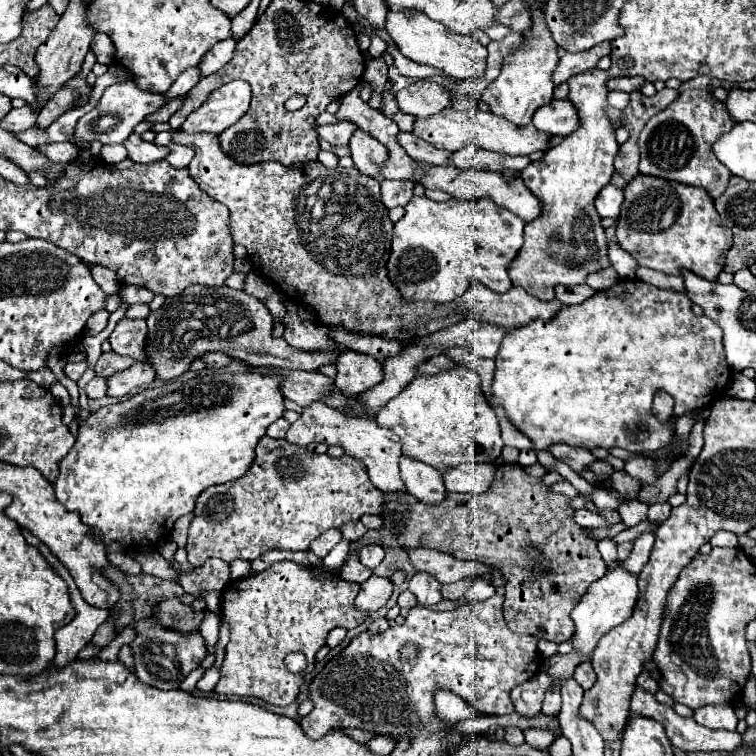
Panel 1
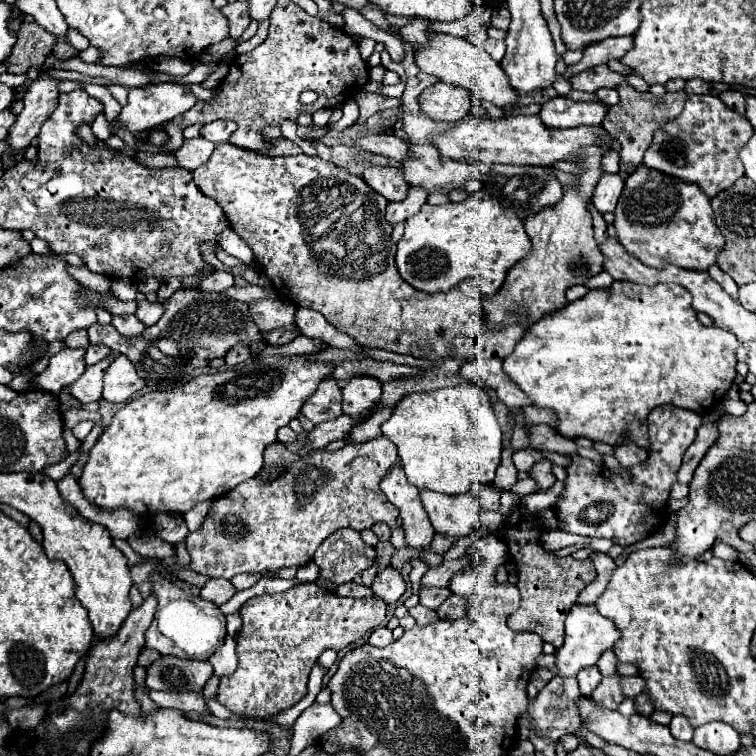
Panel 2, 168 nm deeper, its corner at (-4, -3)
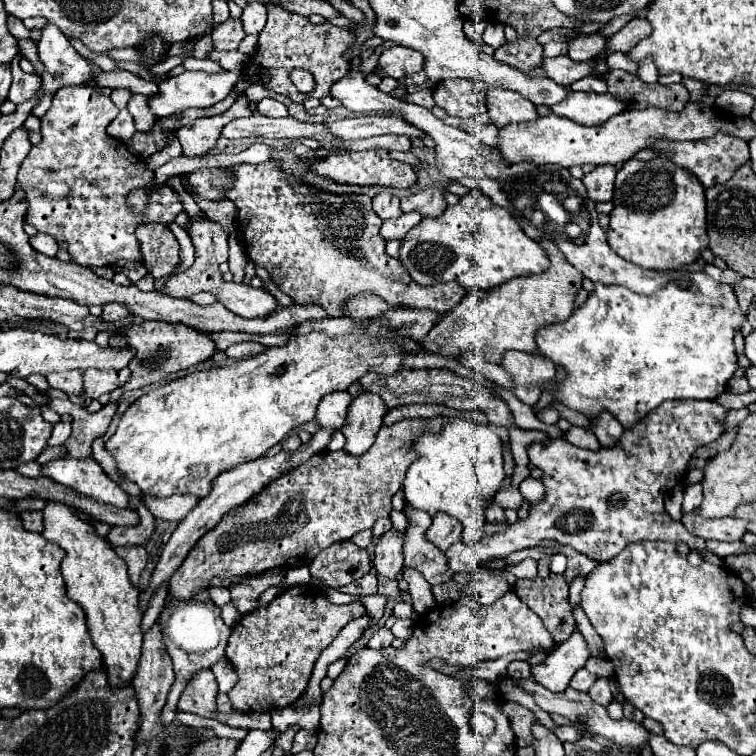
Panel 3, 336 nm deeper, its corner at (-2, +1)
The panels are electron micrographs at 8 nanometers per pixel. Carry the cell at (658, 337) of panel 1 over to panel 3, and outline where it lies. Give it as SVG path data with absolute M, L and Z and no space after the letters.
M690 272L688 286L666 284L650 296L636 294L626 286L596 284L588 300L566 322L540 328L536 334L540 354L568 372L562 384L552 382L546 388L554 392L554 400L588 418L602 410L612 412L624 428L632 428L664 400L716 400L738 370L734 334L744 320L732 286L712 280L706 272Z

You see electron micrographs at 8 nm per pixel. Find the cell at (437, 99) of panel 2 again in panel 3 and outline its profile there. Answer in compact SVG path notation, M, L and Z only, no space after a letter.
M444 80L434 88L434 100L450 116L472 118L488 112L486 84L476 80Z

